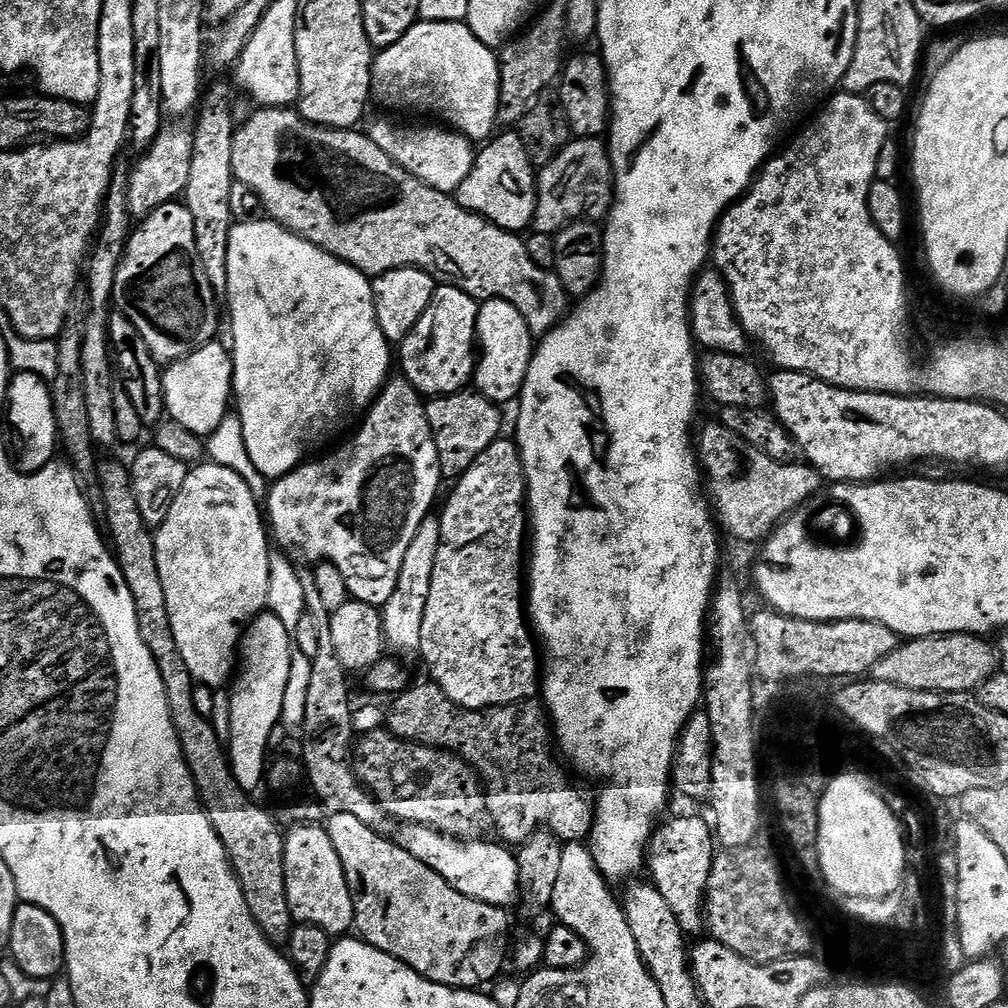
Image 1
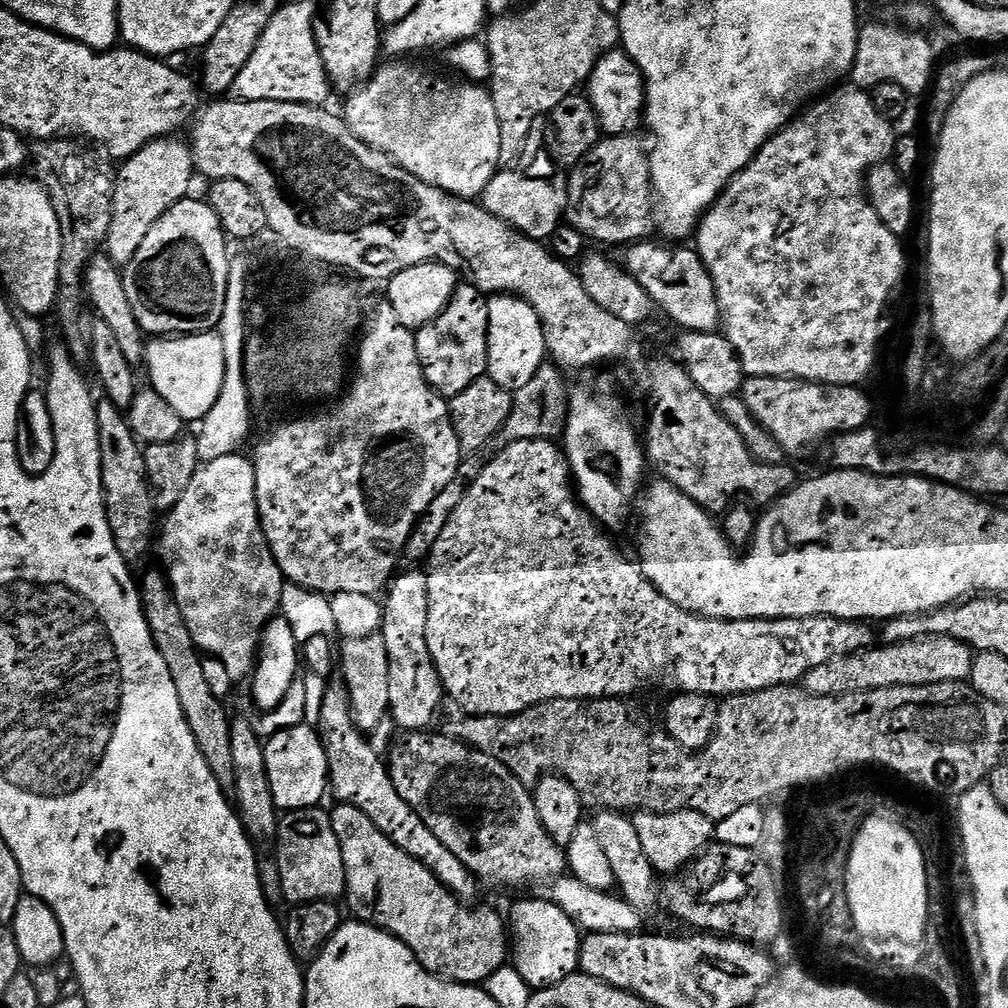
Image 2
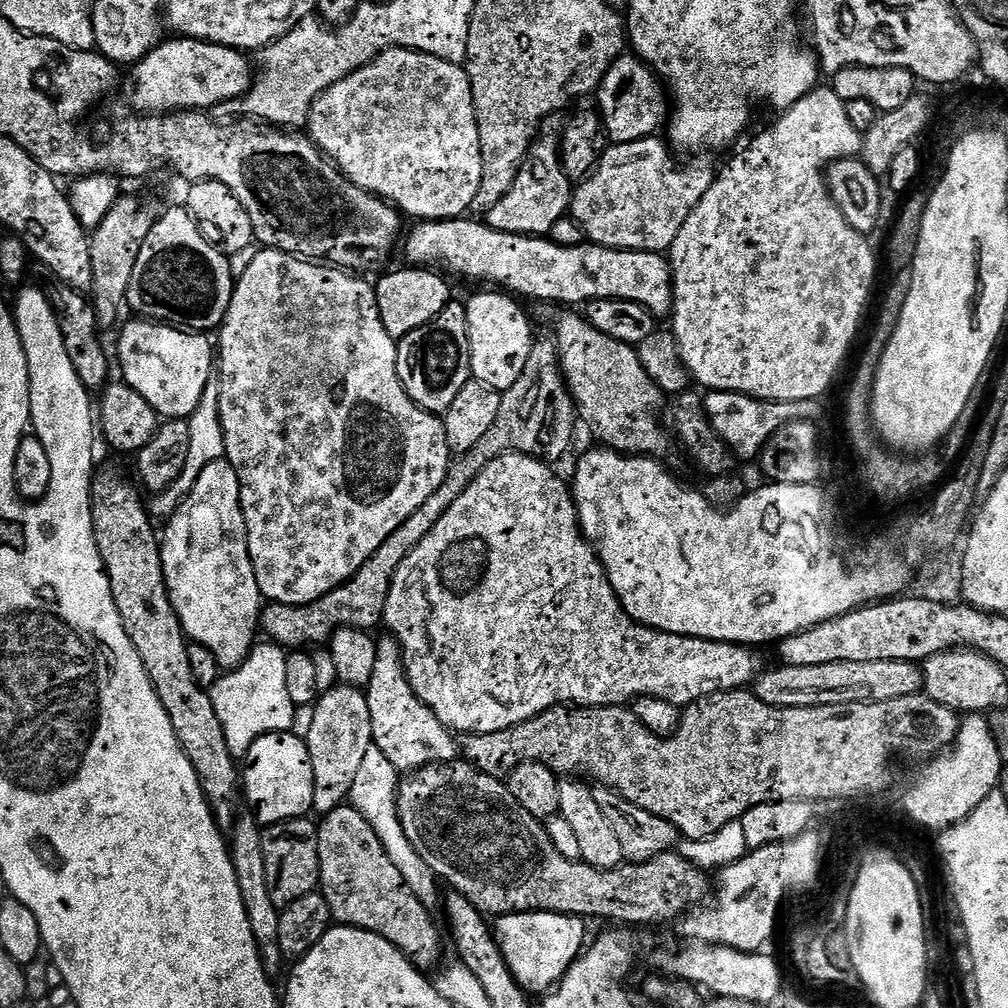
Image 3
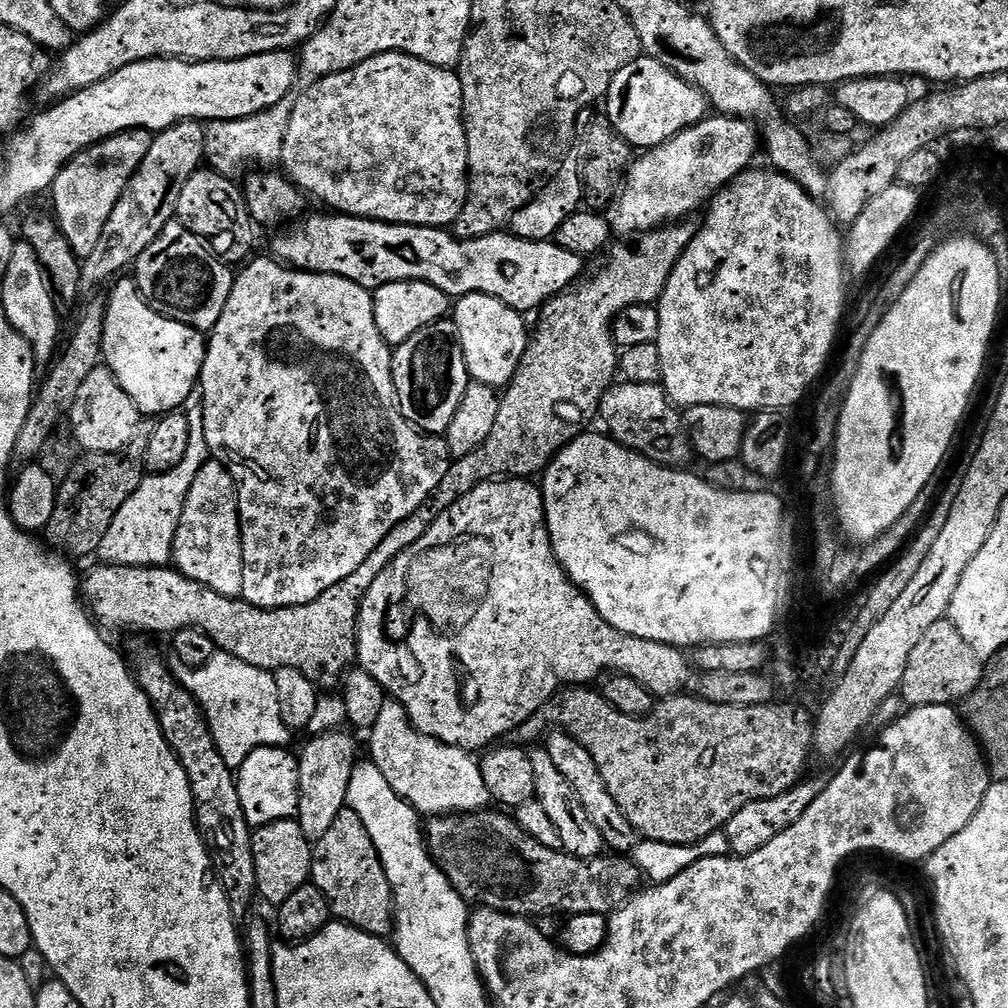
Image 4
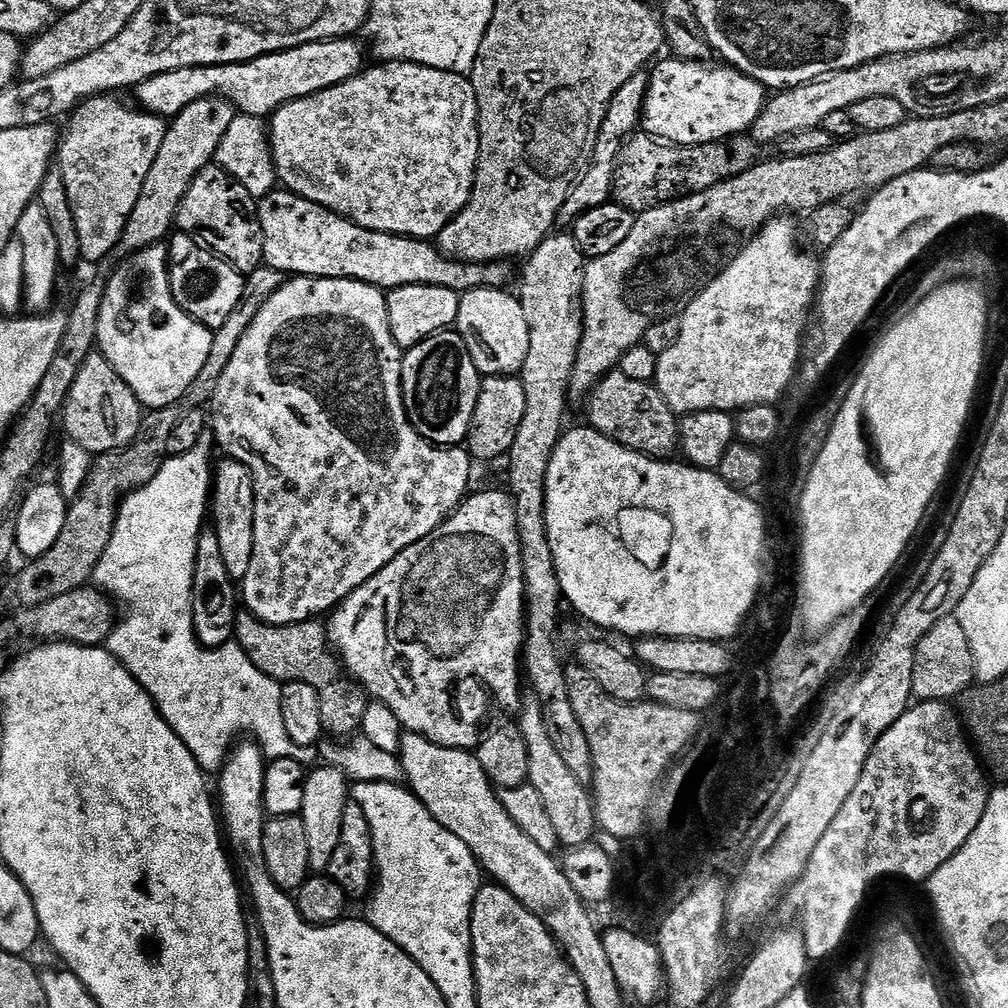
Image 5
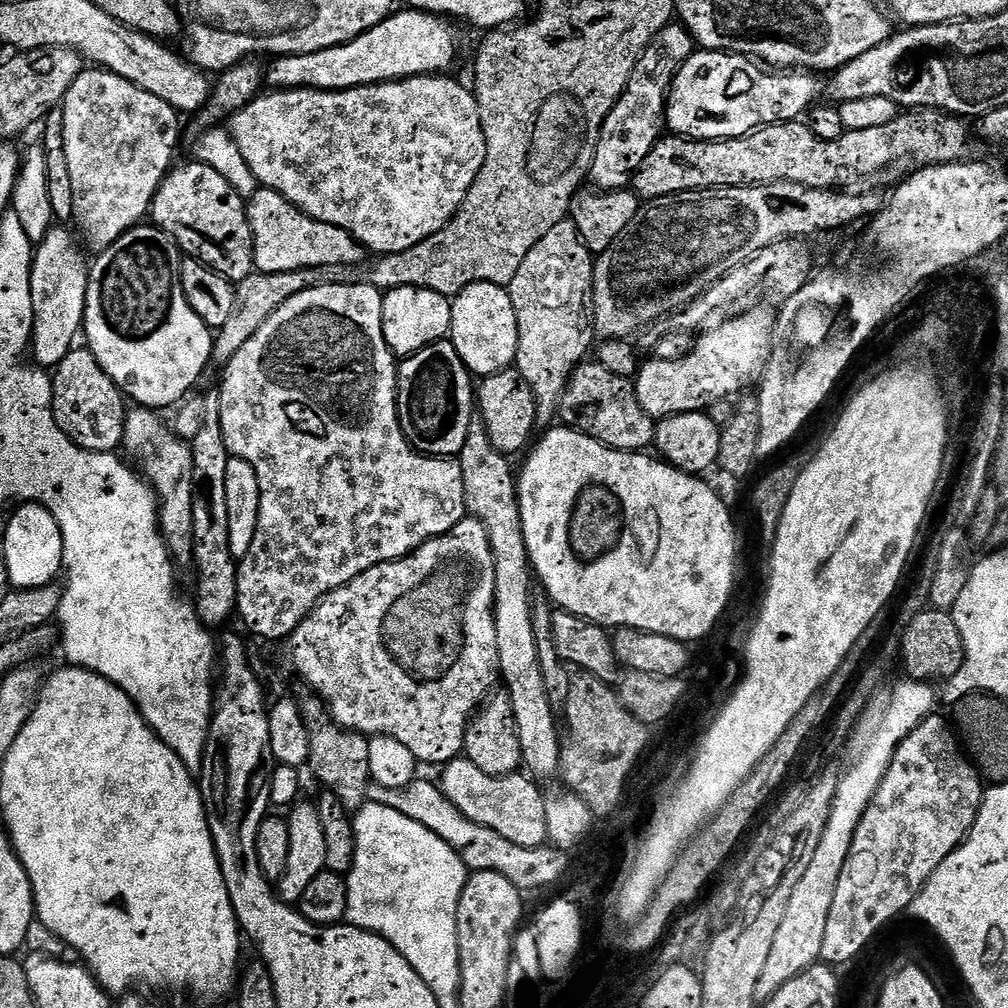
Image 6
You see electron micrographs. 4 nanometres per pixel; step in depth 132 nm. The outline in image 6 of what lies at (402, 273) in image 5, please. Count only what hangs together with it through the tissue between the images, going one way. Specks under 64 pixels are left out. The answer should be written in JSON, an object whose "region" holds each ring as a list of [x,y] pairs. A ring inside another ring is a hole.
{"region":[[[257,187],[246,207],[252,227],[252,252],[256,256],[254,268],[257,272],[288,272],[365,263],[366,249],[350,233],[333,224],[310,218],[274,190]]]}

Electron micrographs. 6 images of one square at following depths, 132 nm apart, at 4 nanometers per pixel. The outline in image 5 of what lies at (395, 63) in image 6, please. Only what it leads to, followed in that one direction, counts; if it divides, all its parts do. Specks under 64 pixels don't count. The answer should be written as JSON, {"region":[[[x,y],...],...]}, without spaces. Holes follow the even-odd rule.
{"region":[[[352,38],[321,40],[319,44],[300,44],[287,52],[259,56],[245,64],[215,64],[163,72],[136,85],[135,103],[143,111],[171,118],[186,110],[190,102],[198,102],[207,96],[223,96],[234,105],[237,113],[268,118],[283,104],[301,100],[330,86],[345,84],[350,77],[358,75],[365,67],[364,52],[354,41]]]}

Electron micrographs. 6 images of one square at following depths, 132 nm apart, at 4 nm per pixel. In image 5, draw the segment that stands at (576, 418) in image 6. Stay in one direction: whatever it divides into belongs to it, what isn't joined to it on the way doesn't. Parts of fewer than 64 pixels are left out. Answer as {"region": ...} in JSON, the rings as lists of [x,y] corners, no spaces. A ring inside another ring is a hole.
{"region":[[[613,370],[592,389],[587,397],[588,420],[587,423],[606,438],[618,442],[632,452],[643,452],[653,458],[664,458],[667,452],[676,452],[680,442],[680,420],[673,412],[666,398],[657,390],[655,383],[634,382],[634,378],[626,378],[619,370]]]}

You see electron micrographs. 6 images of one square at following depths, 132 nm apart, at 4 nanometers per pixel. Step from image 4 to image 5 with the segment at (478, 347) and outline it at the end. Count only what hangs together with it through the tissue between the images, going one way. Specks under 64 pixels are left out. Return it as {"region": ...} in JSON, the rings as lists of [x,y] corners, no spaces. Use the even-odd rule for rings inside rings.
{"region":[[[504,288],[470,289],[460,297],[454,328],[484,376],[510,376],[524,367],[526,350],[530,350],[530,326],[526,326],[526,310],[522,310],[519,295],[511,296]]]}

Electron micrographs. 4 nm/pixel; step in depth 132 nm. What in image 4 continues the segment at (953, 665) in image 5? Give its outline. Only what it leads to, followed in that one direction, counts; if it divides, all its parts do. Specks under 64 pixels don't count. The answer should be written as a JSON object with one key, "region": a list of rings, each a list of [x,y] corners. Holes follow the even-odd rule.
{"region":[[[945,618],[937,622],[934,635],[927,641],[919,657],[920,668],[911,666],[906,670],[902,685],[904,700],[908,703],[906,705],[915,705],[918,700],[916,696],[924,696],[924,704],[955,705],[956,700],[967,701],[968,697],[983,685],[986,667],[984,668],[983,662],[980,661],[975,646],[958,629],[952,628],[950,621],[951,619]]]}

